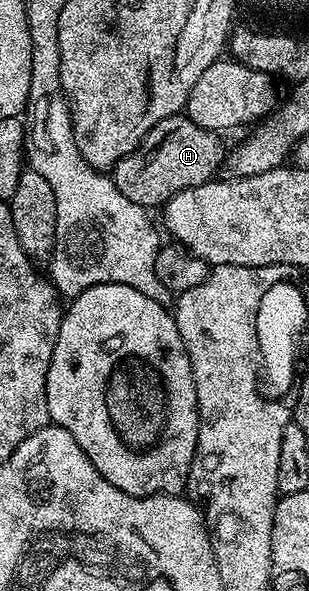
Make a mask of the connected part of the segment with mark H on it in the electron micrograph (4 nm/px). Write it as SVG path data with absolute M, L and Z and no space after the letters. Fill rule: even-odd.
M187 115L167 117L144 136L140 146L117 163L116 168L111 170L110 176L116 182L118 191L122 191L122 195L126 195L126 199L130 199L130 203L138 203L145 207L153 207L152 205L162 207L174 195L178 195L190 187L205 185L207 181L211 181L217 176L226 156L226 145L220 142L220 137L219 132L206 127L198 127L198 123L194 123Z

